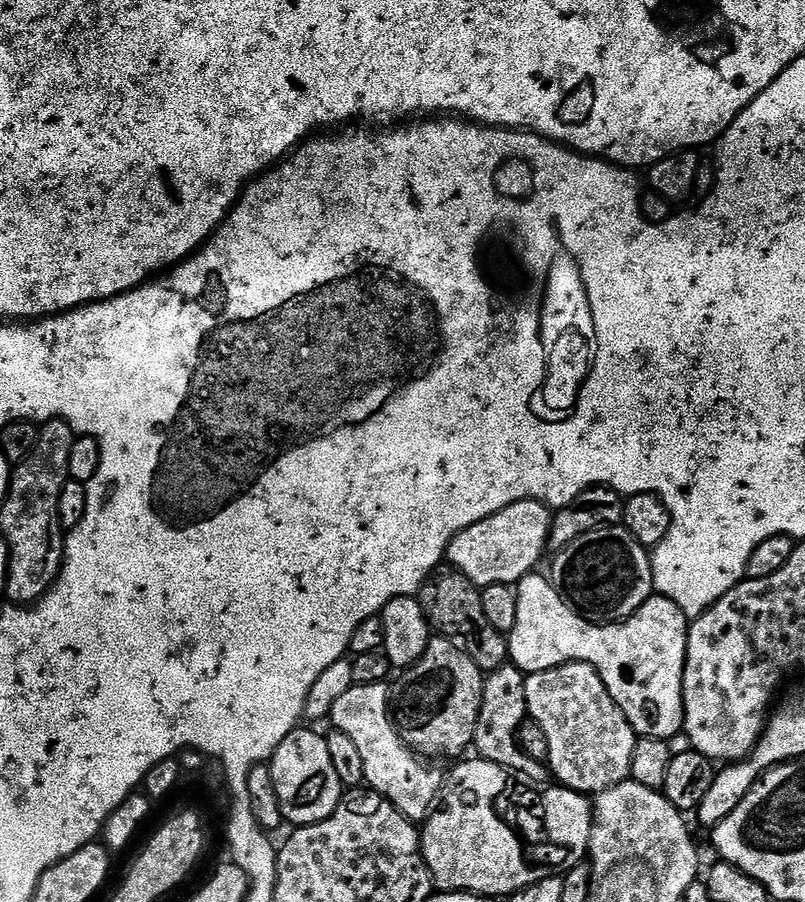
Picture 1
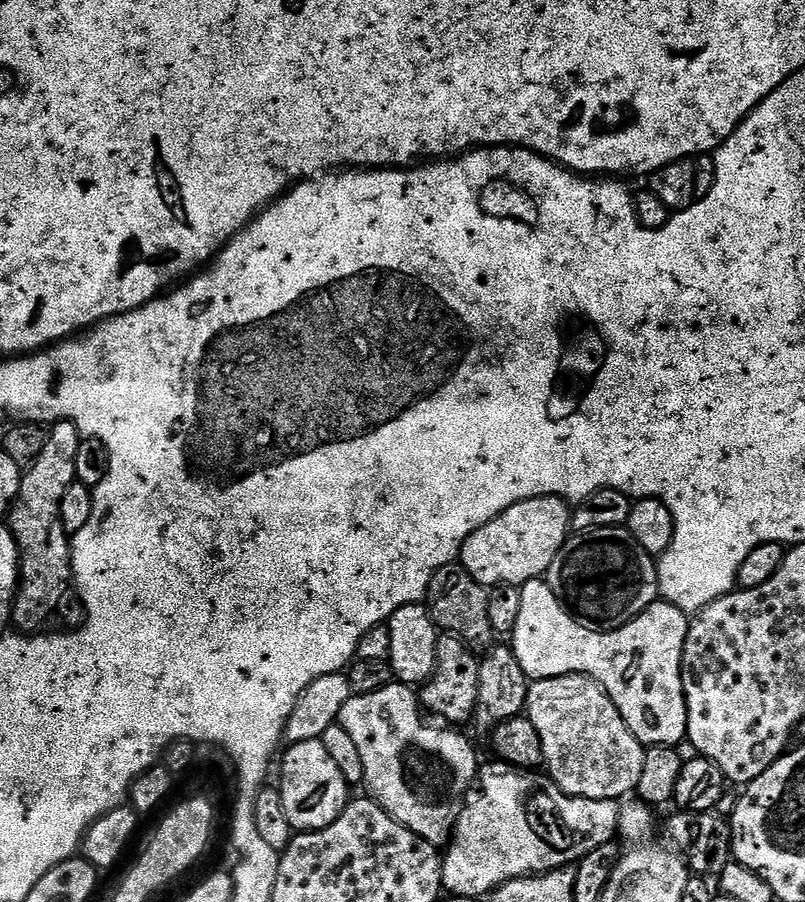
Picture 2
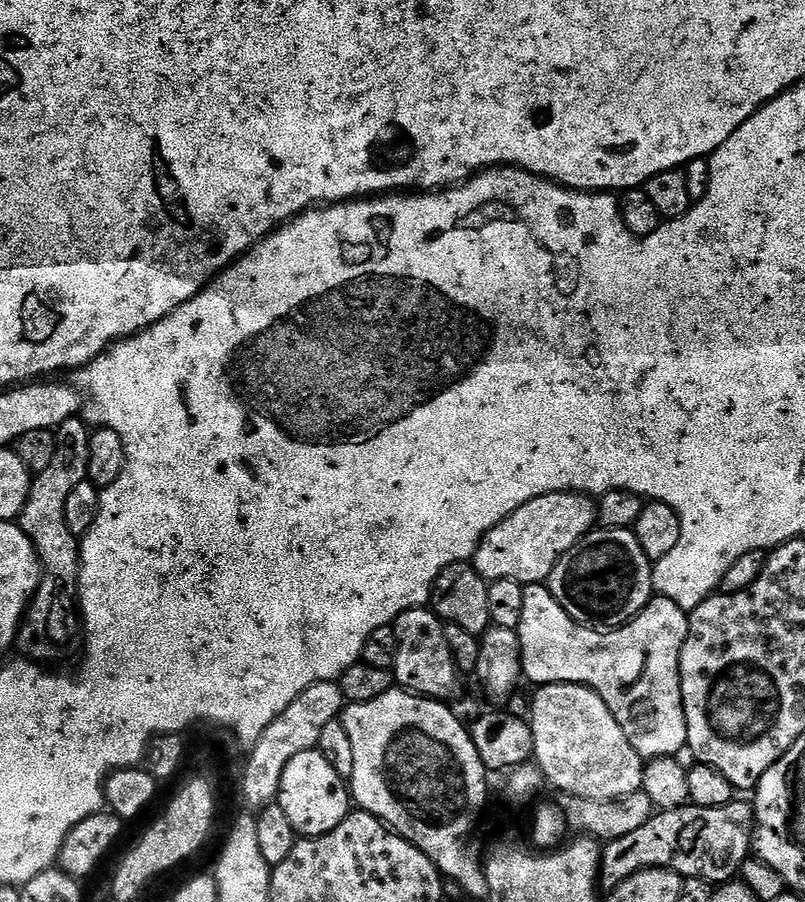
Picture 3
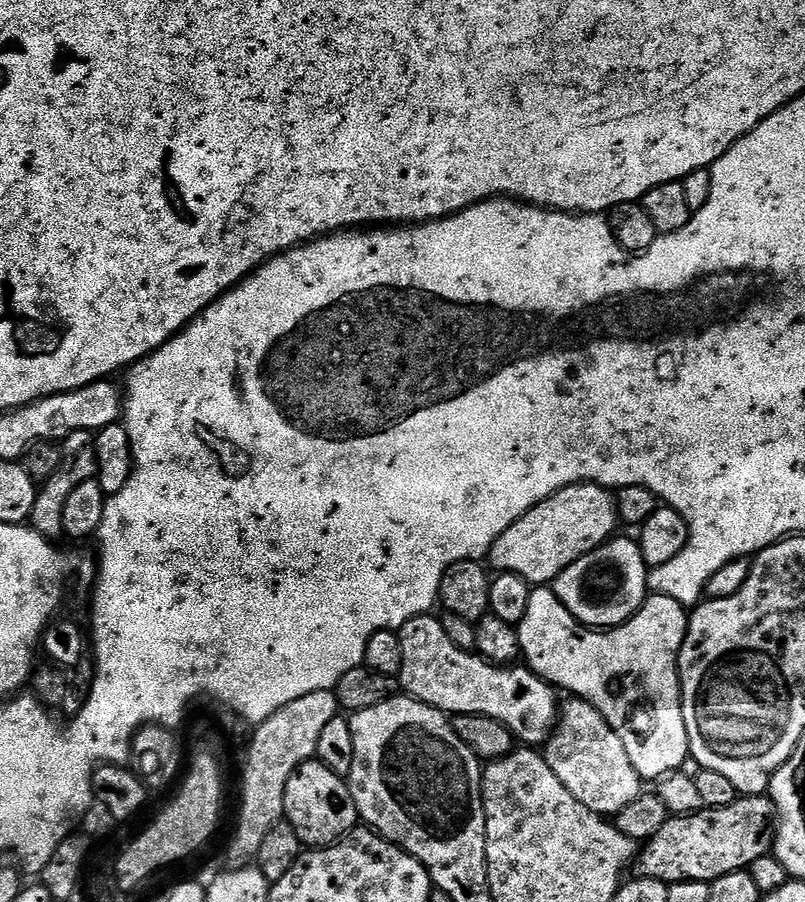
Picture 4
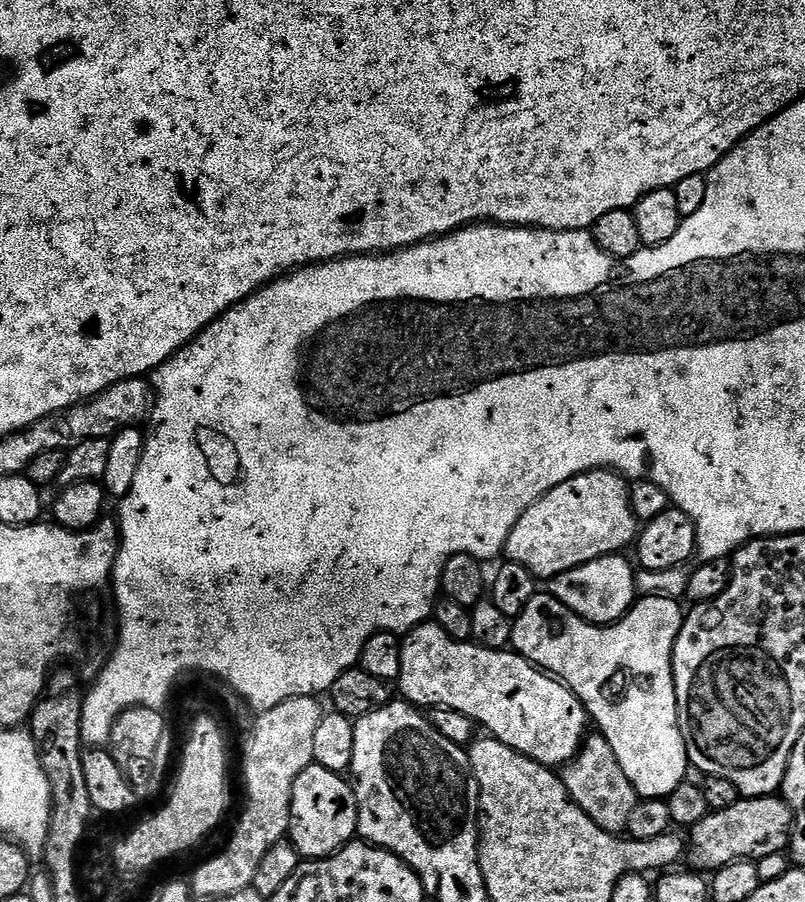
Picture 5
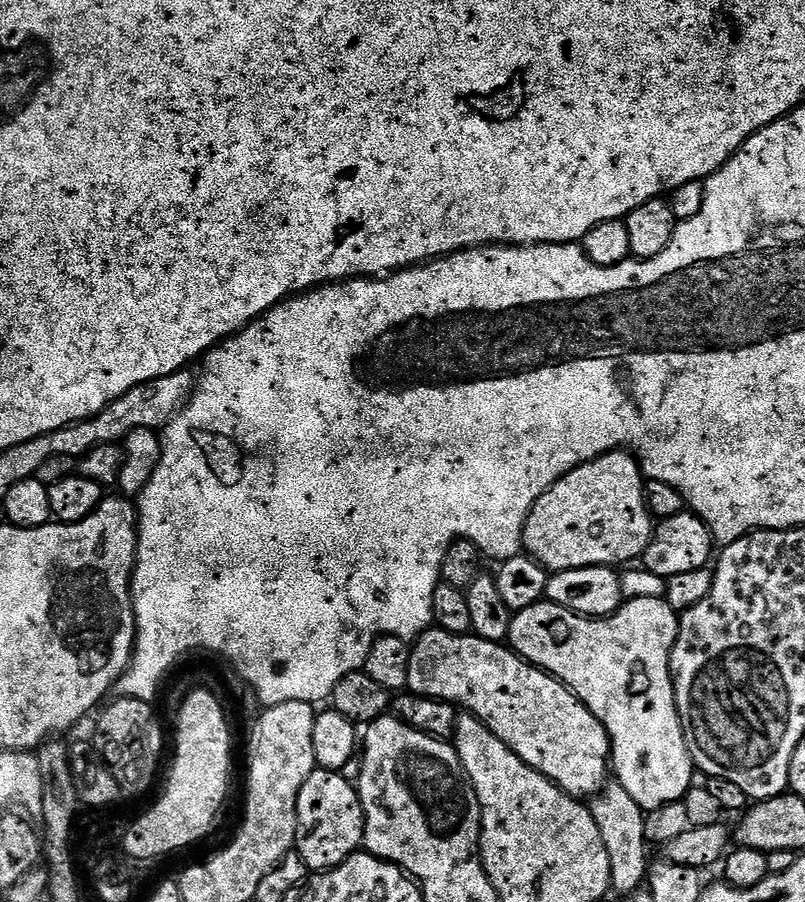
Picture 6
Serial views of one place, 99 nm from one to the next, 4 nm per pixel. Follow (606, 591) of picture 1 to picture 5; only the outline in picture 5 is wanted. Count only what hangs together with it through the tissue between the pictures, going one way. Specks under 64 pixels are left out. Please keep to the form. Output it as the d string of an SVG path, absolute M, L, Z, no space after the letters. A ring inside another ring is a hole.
M624 554L603 556L594 562L586 562L574 570L553 576L550 581L551 595L557 596L576 616L580 616L590 624L601 626L615 624L628 613L628 609L638 599L637 573L632 572L633 561L631 559L628 561L626 557Z

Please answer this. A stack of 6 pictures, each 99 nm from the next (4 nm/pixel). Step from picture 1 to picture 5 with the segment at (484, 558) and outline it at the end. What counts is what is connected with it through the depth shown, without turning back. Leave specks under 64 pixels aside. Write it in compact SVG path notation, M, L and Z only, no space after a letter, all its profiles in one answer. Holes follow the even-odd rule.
M606 468L583 472L562 482L562 486L554 486L554 490L534 502L534 506L530 506L530 510L526 510L522 518L518 518L514 530L510 530L510 538L506 542L503 555L513 564L526 566L532 576L548 582L553 576L574 570L586 562L623 553L624 547L627 544L629 547L638 535L638 521L630 506L629 487L629 481L619 472Z

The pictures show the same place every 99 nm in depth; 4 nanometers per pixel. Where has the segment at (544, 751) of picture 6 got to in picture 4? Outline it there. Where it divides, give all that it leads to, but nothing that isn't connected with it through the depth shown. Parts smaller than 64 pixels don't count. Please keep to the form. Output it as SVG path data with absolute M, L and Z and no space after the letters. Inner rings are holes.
M432 614L410 618L398 631L402 642L398 684L407 695L452 716L482 714L498 718L524 746L543 745L551 736L558 719L558 692L531 668L497 666L475 651L454 646L439 619Z

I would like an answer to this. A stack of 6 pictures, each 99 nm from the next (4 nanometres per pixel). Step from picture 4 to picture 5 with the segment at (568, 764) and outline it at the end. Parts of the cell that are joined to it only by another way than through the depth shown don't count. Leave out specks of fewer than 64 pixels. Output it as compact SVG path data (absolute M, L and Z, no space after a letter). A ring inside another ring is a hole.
M602 734L589 735L583 741L579 756L563 769L562 779L572 801L602 830L620 834L627 829L630 814L634 814L638 797L636 787L626 778L626 770L618 766L610 742ZM592 736L592 737L591 737Z

